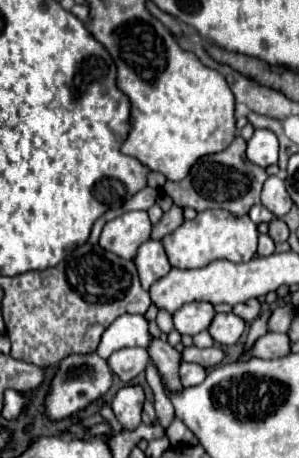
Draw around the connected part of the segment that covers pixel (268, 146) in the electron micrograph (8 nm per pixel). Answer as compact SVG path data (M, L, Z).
M255 130L253 138L247 142L247 158L261 166L267 168L271 164L277 164L279 156L279 140L271 130Z

